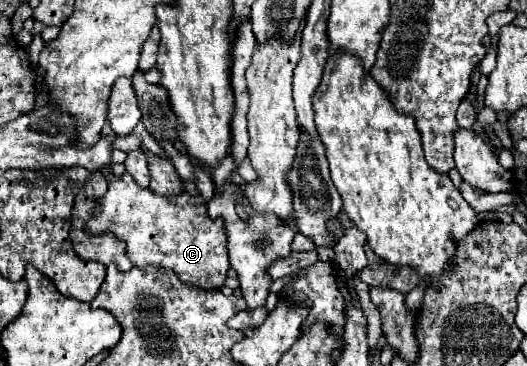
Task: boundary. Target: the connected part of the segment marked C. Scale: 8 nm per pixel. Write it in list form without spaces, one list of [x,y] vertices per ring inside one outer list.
[[[109,176],[109,190],[101,200],[101,214],[87,222],[91,236],[113,232],[127,244],[127,256],[135,266],[161,266],[177,272],[183,284],[205,290],[221,290],[227,280],[227,232],[221,220],[211,220],[201,196],[159,196],[139,188],[131,176]]]

